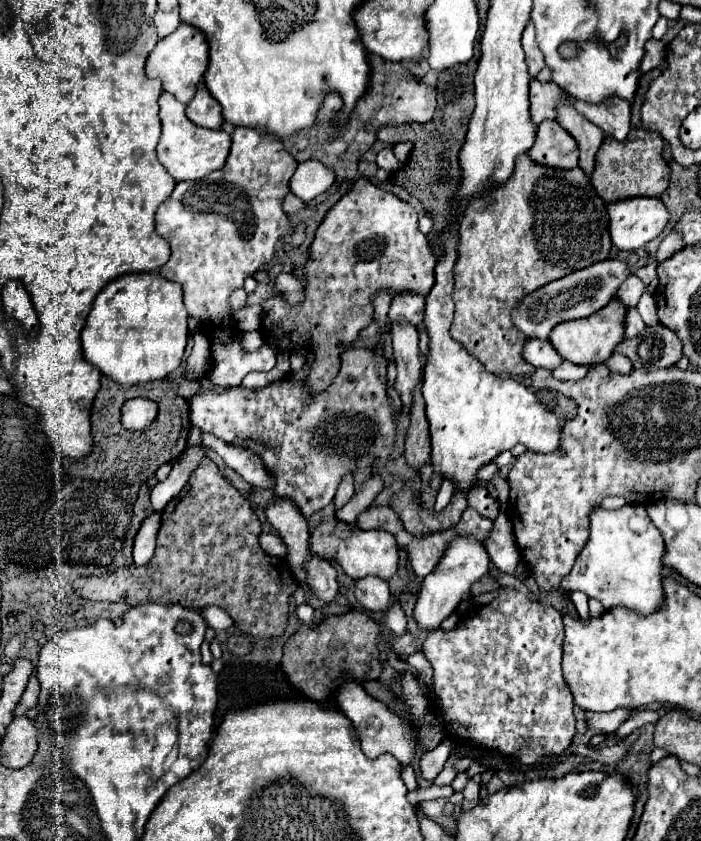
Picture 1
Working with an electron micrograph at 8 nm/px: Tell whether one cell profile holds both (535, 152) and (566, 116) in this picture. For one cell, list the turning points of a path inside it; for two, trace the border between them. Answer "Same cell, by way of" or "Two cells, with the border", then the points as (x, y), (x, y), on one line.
Two cells, with the border (556, 119), (577, 141), (579, 149), (578, 167)

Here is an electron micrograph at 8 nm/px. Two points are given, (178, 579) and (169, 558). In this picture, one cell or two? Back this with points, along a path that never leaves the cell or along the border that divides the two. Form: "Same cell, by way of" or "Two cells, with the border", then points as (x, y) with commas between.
Same cell, by way of (176, 567)

